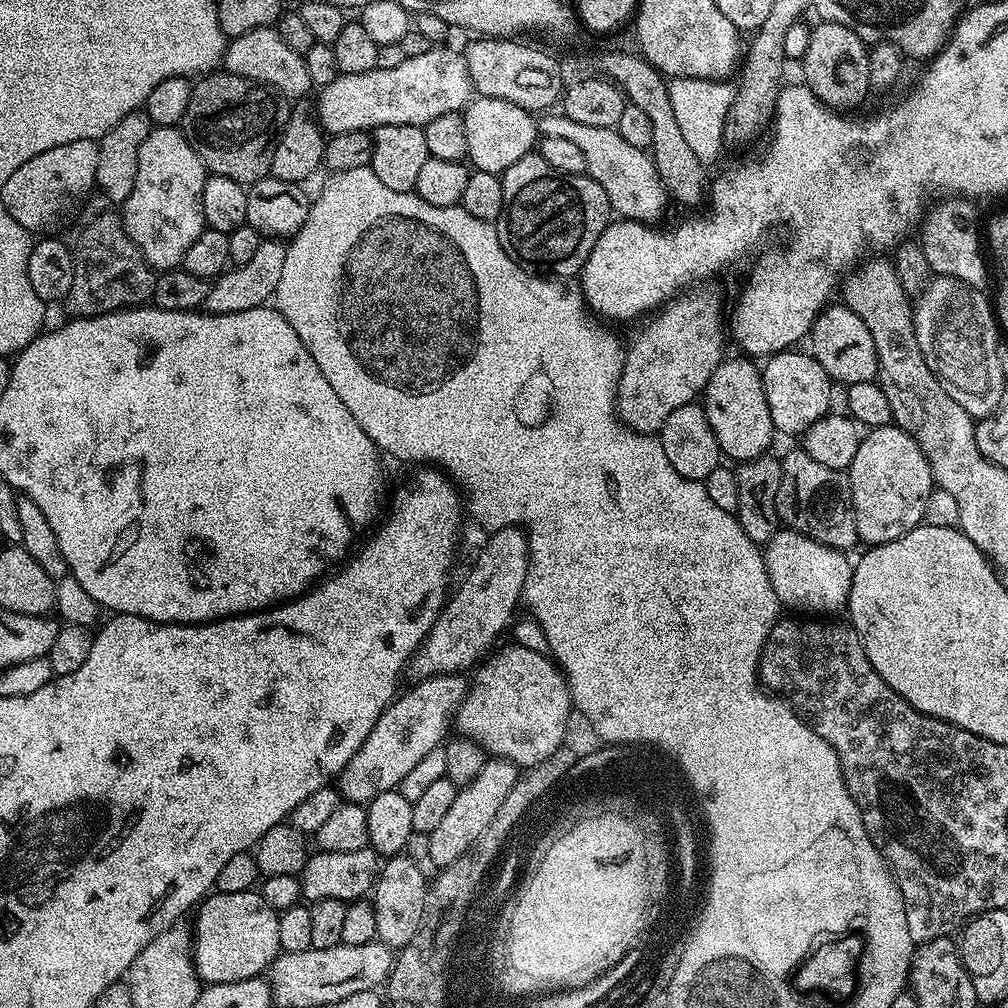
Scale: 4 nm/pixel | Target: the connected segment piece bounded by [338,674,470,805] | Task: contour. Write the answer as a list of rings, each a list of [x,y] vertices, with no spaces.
[[[428,674],[409,692],[401,691],[374,722],[374,730],[362,742],[358,754],[350,760],[338,777],[338,791],[349,804],[367,805],[378,794],[399,789],[402,778],[430,754],[441,747],[453,727],[456,712],[468,697],[469,681],[460,674]]]

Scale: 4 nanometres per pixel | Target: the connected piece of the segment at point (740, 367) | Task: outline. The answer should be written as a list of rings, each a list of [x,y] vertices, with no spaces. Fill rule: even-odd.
[[[739,359],[721,360],[714,374],[710,374],[710,382],[702,393],[702,407],[710,422],[710,430],[714,430],[714,438],[718,438],[720,451],[735,462],[757,460],[765,455],[771,449],[768,447],[776,432],[767,406],[761,369],[755,368],[751,359]]]

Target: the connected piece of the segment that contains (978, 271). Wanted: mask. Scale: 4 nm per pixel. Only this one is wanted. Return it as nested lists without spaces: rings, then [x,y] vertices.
[[[948,198],[945,199],[933,213],[927,215],[926,221],[923,223],[921,234],[918,237],[920,249],[926,254],[926,262],[930,262],[933,273],[936,276],[949,276],[954,280],[960,280],[963,284],[969,286],[980,286],[980,283],[987,278],[988,272],[990,276],[990,268],[984,265],[985,253],[980,253],[980,244],[982,248],[982,228],[976,225],[976,208],[975,203],[969,202],[964,198]]]

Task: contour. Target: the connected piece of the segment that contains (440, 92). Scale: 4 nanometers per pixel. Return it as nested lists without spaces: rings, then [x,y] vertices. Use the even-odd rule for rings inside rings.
[[[434,46],[425,54],[404,59],[399,66],[375,67],[370,71],[356,75],[344,73],[337,75],[330,86],[319,91],[320,98],[316,100],[319,115],[323,117],[322,122],[325,131],[332,135],[334,133],[346,133],[350,130],[368,132],[380,125],[418,125],[424,127],[441,114],[463,111],[471,103],[474,96],[472,78],[463,53],[459,49],[456,51],[448,47]]]

